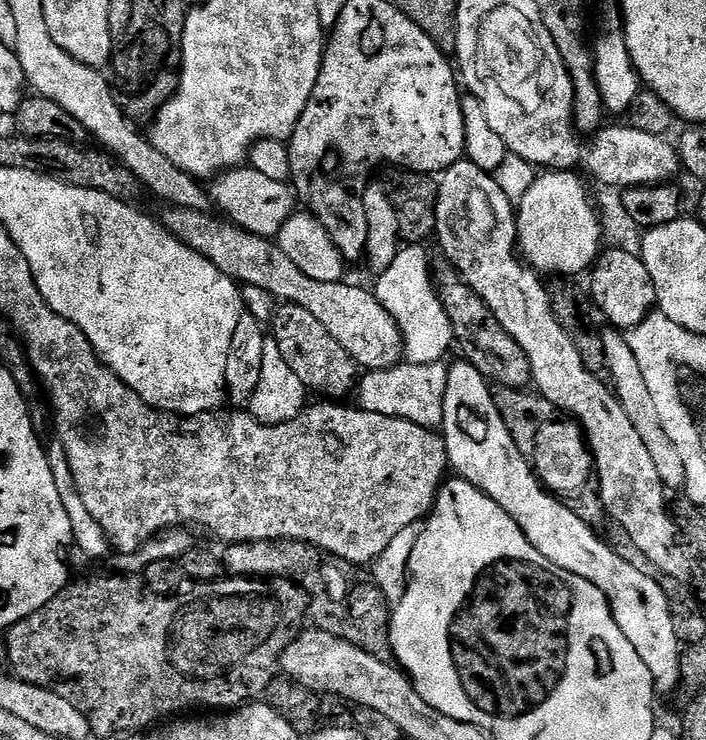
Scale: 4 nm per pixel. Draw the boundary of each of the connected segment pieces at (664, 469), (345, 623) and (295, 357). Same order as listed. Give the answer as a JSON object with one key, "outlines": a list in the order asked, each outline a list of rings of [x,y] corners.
{"outlines":[[[[605,331],[603,338],[608,363],[607,375],[612,376],[610,387],[615,392],[622,410],[626,410],[626,418],[630,418],[631,425],[638,430],[638,435],[651,455],[651,461],[654,462],[665,489],[683,489],[686,482],[686,462],[682,462],[682,454],[678,454],[678,446],[670,442],[670,434],[666,434],[666,430],[662,427],[656,403],[650,395],[650,386],[646,386],[646,377],[642,375],[642,369],[638,367],[638,358],[634,358],[634,350],[630,350],[627,339],[619,331]]],[[[301,540],[229,544],[223,549],[222,559],[225,573],[232,578],[279,578],[284,582],[295,582],[308,593],[311,611],[320,615],[319,631],[334,634],[379,660],[393,659],[390,605],[363,567],[354,567],[350,562]]],[[[281,303],[276,316],[270,325],[270,336],[278,342],[278,350],[282,350],[282,358],[286,358],[290,370],[302,378],[305,389],[321,392],[324,398],[344,398],[358,384],[358,365],[355,360],[342,350],[337,340],[330,335],[330,330],[310,314],[310,310],[302,310],[297,304]]]]}

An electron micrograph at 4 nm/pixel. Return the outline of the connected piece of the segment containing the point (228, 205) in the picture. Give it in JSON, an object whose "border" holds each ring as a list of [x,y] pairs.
{"border":[[[241,166],[221,172],[211,184],[211,203],[215,207],[217,204],[231,223],[239,228],[245,228],[255,236],[279,237],[282,226],[298,208],[298,197],[288,184],[273,182],[271,178],[258,174],[258,170],[254,170],[251,166]]]}

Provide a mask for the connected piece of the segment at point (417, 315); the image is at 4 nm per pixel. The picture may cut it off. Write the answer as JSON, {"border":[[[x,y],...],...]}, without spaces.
{"border":[[[424,246],[401,247],[400,253],[394,258],[394,262],[390,262],[390,270],[379,273],[377,280],[380,281],[374,285],[378,302],[392,315],[394,322],[398,322],[398,326],[402,330],[404,355],[407,363],[430,363],[443,360],[449,355],[447,353],[448,347],[453,347],[454,344],[450,318],[442,306],[440,295],[436,292],[434,276],[430,271],[430,264],[428,268],[428,252],[426,249],[427,247]]]}

